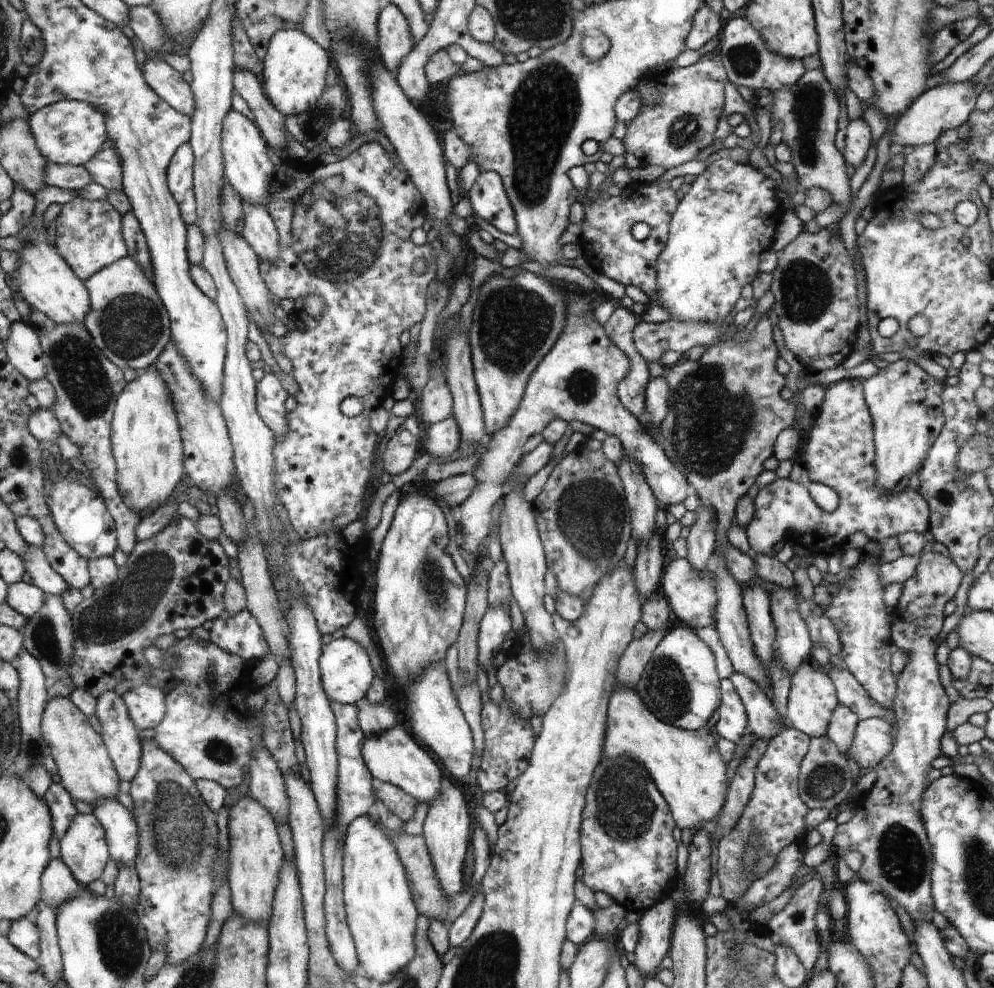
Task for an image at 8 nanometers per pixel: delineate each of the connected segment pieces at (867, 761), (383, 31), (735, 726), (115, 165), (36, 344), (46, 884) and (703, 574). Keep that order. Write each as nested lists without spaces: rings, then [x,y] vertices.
[[[878,717],[859,721],[846,756],[854,758],[862,771],[872,770],[893,747],[891,730],[892,724]]]
[[[388,3],[379,16],[379,56],[383,66],[394,73],[414,50],[414,36],[407,17],[394,3]]]
[[[724,679],[722,682],[722,702],[718,716],[714,730],[722,738],[738,744],[748,732],[748,721],[744,705],[730,679]]]
[[[114,149],[101,150],[95,158],[84,165],[92,181],[100,184],[106,190],[120,190],[122,184],[122,169],[118,153]]]
[[[23,321],[11,323],[5,344],[9,360],[28,380],[45,377],[46,365],[41,357],[39,334],[32,327]]]
[[[60,857],[52,858],[42,876],[42,898],[47,905],[56,912],[65,900],[77,895],[79,888],[79,882],[73,877],[64,861]]]
[[[678,557],[671,561],[663,570],[663,573],[660,592],[664,594],[665,599],[669,602],[672,612],[676,614],[676,618],[692,628],[714,627],[716,624],[714,612],[716,606],[718,606],[714,573],[707,568],[703,571],[697,571],[686,557]]]

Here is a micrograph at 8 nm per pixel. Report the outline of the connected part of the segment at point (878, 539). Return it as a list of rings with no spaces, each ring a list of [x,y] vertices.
[[[841,380],[827,387],[824,400],[813,416],[813,425],[802,443],[803,466],[811,481],[830,486],[838,493],[840,498],[838,508],[833,512],[823,510],[820,504],[816,503],[816,496],[812,496],[812,492],[809,492],[804,484],[777,477],[770,484],[760,488],[753,500],[754,514],[750,524],[745,528],[751,548],[760,554],[772,556],[774,545],[782,538],[790,538],[788,526],[796,527],[801,533],[812,532],[819,540],[821,550],[826,552],[833,550],[835,545],[850,540],[850,537],[856,535],[857,532],[864,532],[870,541],[882,544],[888,537],[896,537],[906,531],[924,533],[929,530],[929,506],[918,491],[908,486],[896,496],[880,496],[876,484],[874,425],[863,395],[863,381]]]

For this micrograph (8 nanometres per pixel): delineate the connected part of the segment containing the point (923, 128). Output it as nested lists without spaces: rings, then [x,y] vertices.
[[[970,81],[955,83],[942,83],[925,90],[909,107],[902,116],[897,118],[893,130],[894,149],[900,146],[918,146],[924,143],[933,143],[936,138],[947,130],[955,129],[964,124],[970,113],[975,108],[977,94]]]

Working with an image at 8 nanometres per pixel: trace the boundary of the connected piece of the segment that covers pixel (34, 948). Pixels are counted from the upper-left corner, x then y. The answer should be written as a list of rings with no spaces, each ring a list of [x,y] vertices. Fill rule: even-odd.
[[[33,913],[30,916],[13,921],[7,937],[20,952],[31,956],[32,960],[38,960],[42,954],[40,928],[35,922]]]

